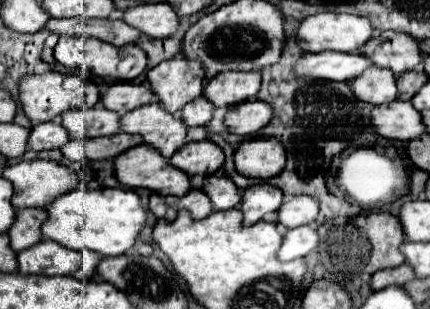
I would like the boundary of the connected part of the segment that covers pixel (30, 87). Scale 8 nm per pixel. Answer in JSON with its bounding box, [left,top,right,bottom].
[18,71,74,123]

